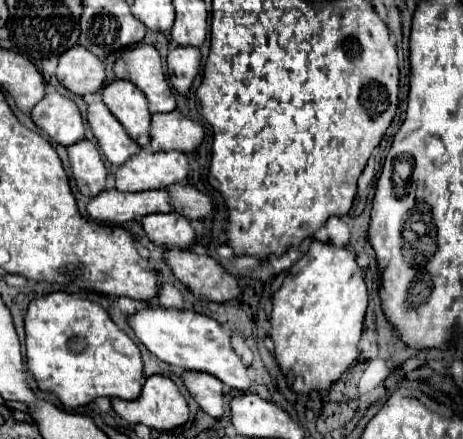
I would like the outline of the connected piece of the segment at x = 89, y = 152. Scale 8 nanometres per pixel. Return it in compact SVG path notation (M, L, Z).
M79 140L73 146L67 146L67 154L77 190L89 198L99 194L105 188L107 170L97 146L89 140Z

